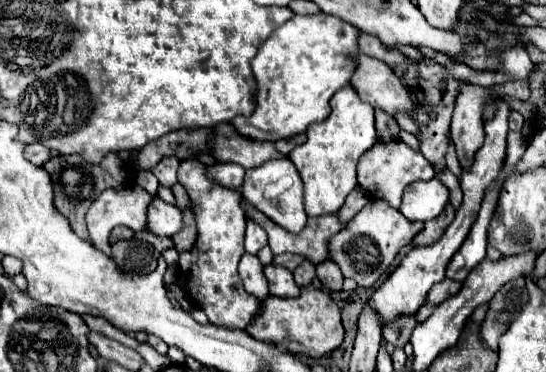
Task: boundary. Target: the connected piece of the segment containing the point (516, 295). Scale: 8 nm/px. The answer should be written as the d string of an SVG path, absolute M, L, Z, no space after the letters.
M524 277L512 279L506 285L500 287L500 291L490 299L486 319L480 327L480 339L492 349L498 349L498 339L500 335L506 333L510 323L516 317L516 311L526 303L528 299L528 289Z

